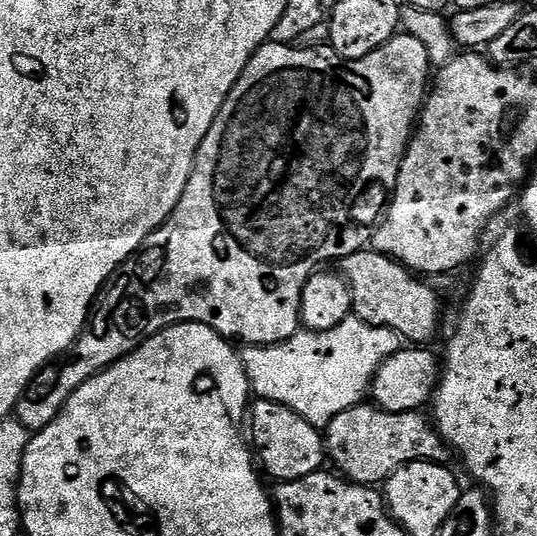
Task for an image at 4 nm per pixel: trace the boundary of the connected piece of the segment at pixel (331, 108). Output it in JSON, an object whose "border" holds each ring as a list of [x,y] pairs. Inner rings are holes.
{"border":[[[395,34],[391,40],[384,42],[384,46],[372,50],[372,54],[359,60],[343,60],[342,56],[336,54],[336,50],[329,46],[300,48],[293,43],[267,42],[258,48],[256,54],[252,54],[248,66],[244,66],[244,74],[240,74],[236,86],[232,86],[208,134],[204,134],[204,142],[200,142],[192,174],[188,178],[188,186],[184,186],[184,194],[180,194],[180,202],[176,202],[172,214],[158,227],[157,235],[162,236],[162,248],[143,247],[122,265],[108,291],[97,301],[98,332],[83,331],[69,352],[47,364],[34,375],[34,380],[26,387],[18,403],[16,409],[18,423],[24,425],[31,434],[44,430],[61,414],[68,398],[72,398],[72,394],[76,394],[76,390],[80,390],[80,386],[84,386],[88,378],[100,374],[120,358],[132,354],[150,336],[163,332],[174,324],[187,322],[203,324],[216,330],[231,342],[243,340],[241,343],[246,346],[285,344],[291,340],[302,328],[300,298],[304,294],[308,278],[323,266],[329,265],[326,264],[329,260],[337,261],[343,256],[363,251],[373,241],[378,227],[385,220],[390,200],[396,190],[396,182],[400,178],[402,159],[410,144],[410,137],[414,134],[431,80],[432,65],[428,58],[428,50],[424,50],[423,44],[417,38],[405,34]]]}

